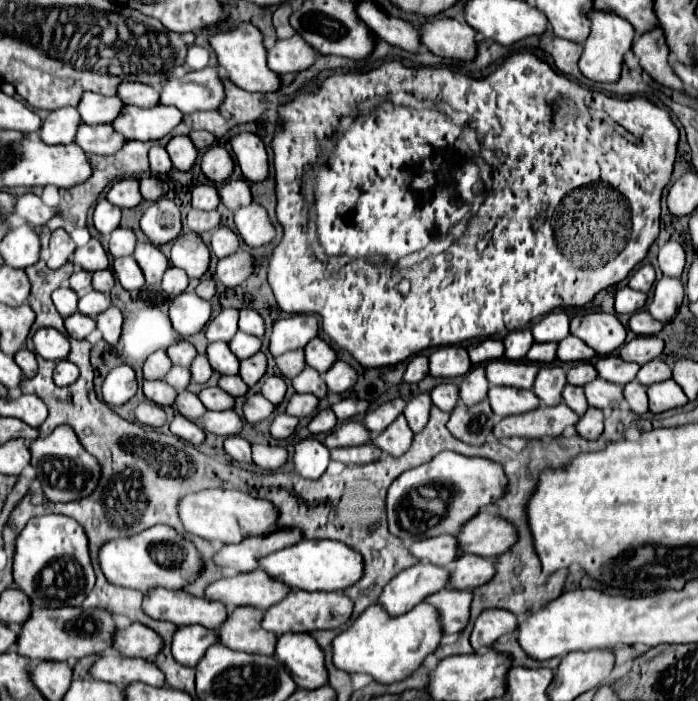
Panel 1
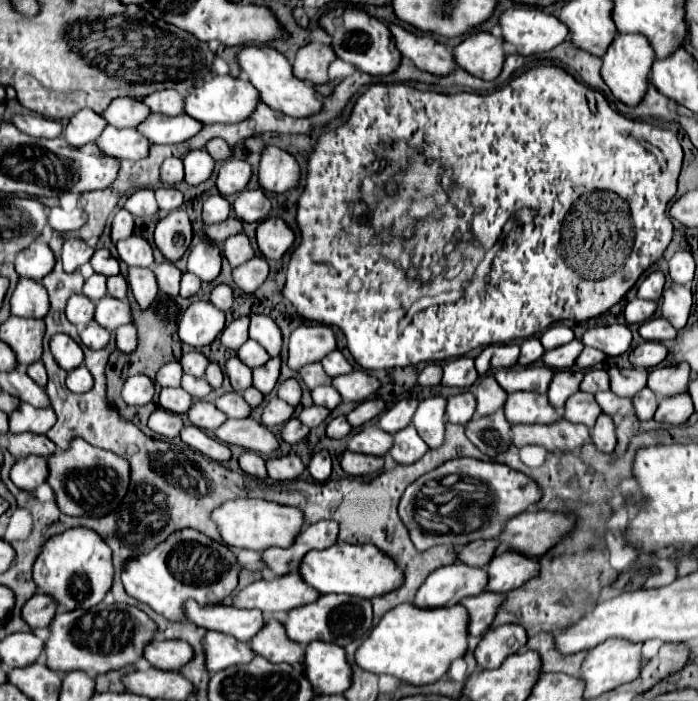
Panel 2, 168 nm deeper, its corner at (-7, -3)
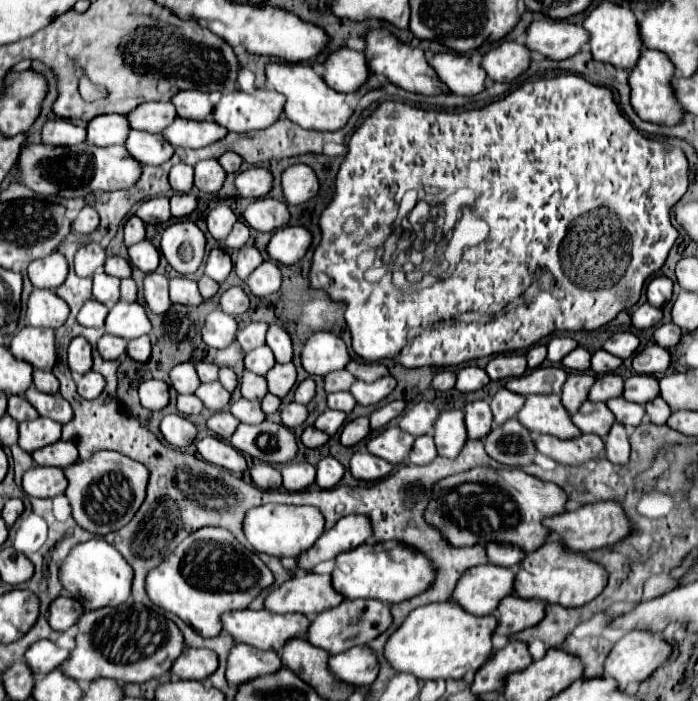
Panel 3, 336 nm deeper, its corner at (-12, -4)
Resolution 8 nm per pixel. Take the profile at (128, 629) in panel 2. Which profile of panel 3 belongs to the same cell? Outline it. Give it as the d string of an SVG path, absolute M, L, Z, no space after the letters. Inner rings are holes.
M124 602L116 608L84 612L78 620L80 634L70 658L60 666L62 672L80 682L112 678L120 684L146 682L168 672L184 650L184 636L166 616L138 602Z

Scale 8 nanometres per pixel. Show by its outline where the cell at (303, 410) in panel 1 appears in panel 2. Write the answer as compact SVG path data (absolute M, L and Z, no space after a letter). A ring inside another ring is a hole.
M311 405L311 407L305 407L301 413L299 413L299 421L303 421L303 425L307 425L309 429L317 427L319 423L323 423L329 415L329 409L327 407L319 407L319 405Z

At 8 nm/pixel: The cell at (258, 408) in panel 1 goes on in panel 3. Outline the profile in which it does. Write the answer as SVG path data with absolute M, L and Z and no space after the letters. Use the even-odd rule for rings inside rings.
M290 402L290 404L282 404L280 406L280 414L282 414L282 424L288 426L288 428L298 428L306 422L308 418L308 410L304 404L296 404L296 402Z

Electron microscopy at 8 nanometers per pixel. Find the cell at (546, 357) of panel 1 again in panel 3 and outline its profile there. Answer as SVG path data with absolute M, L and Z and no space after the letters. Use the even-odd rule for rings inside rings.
M578 346L576 350L572 350L564 360L562 366L568 370L576 370L576 372L586 372L590 370L590 352L582 346Z

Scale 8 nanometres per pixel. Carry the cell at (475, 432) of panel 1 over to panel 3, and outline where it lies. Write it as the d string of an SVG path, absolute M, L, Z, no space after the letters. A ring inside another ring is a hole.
M516 418L508 420L508 424L502 424L500 428L494 428L484 438L484 448L490 458L512 468L530 466L534 464L536 456L532 432L524 428Z

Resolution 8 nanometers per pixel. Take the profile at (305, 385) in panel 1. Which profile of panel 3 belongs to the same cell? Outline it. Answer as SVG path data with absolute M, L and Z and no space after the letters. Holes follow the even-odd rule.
M336 392L336 394L328 394L328 408L332 410L342 410L342 412L352 412L356 406L356 400L350 392Z

